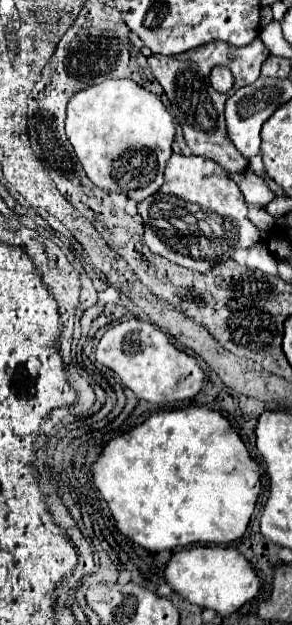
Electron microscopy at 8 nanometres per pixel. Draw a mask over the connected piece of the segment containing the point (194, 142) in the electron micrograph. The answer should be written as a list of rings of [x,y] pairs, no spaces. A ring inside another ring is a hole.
[[[257,37],[257,39],[253,39],[249,45],[245,45],[245,47],[235,47],[235,45],[229,45],[229,43],[225,43],[225,41],[211,41],[209,45],[201,45],[201,47],[197,47],[197,49],[191,49],[191,51],[187,51],[187,53],[181,53],[181,55],[177,55],[177,57],[165,57],[165,55],[151,55],[149,57],[149,67],[151,67],[151,73],[153,73],[153,77],[161,83],[161,87],[163,87],[163,91],[165,91],[165,95],[167,95],[167,99],[171,101],[171,111],[173,111],[173,115],[177,117],[177,121],[179,121],[179,125],[181,125],[181,129],[183,129],[183,137],[185,137],[185,141],[187,141],[187,145],[191,147],[191,151],[193,151],[193,155],[203,155],[203,157],[207,157],[207,159],[213,159],[217,165],[221,165],[227,173],[241,173],[241,171],[245,171],[245,167],[247,167],[247,159],[235,149],[235,145],[231,143],[231,141],[227,141],[227,131],[225,131],[225,117],[223,117],[223,107],[225,107],[225,99],[231,95],[231,93],[235,93],[237,89],[241,89],[241,87],[245,87],[245,85],[249,85],[249,83],[253,83],[257,77],[259,77],[259,69],[261,69],[261,63],[265,61],[269,57],[269,49],[267,47],[263,47],[263,41]],[[215,65],[225,65],[225,67],[229,67],[231,69],[231,73],[233,73],[233,77],[235,77],[235,85],[233,85],[233,89],[231,89],[231,93],[217,93],[213,87],[211,87],[211,83],[209,83],[209,73],[211,73],[211,69],[215,67]]]

